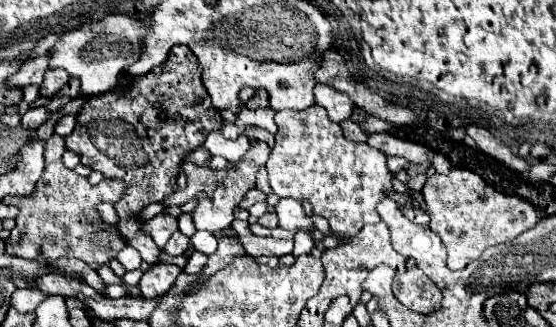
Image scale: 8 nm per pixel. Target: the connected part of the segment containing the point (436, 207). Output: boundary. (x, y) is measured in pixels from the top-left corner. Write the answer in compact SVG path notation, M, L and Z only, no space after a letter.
M452 168L448 174L430 176L422 194L428 204L430 228L448 250L446 264L450 270L464 268L468 262L480 258L488 246L512 240L538 222L538 214L530 202L498 192L482 176L466 168Z

